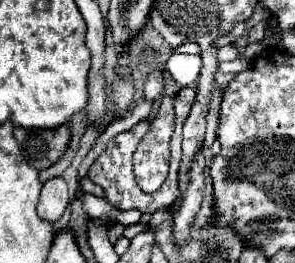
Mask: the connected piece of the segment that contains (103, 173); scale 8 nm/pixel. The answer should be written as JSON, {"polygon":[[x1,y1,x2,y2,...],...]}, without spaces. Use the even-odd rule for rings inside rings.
{"polygon":[[189,87,181,89,175,99,174,110,176,115,176,127,171,138,171,160,169,165,169,172,165,184,155,192,155,194,145,194,137,182,135,182,135,176,133,176,133,166,131,166,131,156,137,148,137,144,141,142,143,134,147,132,147,120,141,120,137,126,133,126,129,132,123,132,123,134,117,134,109,144,107,148,103,150,103,154,93,162,93,166,89,168,87,176,99,184,103,190,105,190,105,200,117,208,117,210,131,210,131,208,139,208,141,212,157,212,159,208,163,206,169,206,173,204,177,198,179,198,179,186,177,186,177,174,179,174,179,164,181,164,182,154,182,129,185,122,185,118,189,116,192,104,195,98,195,90]]}

